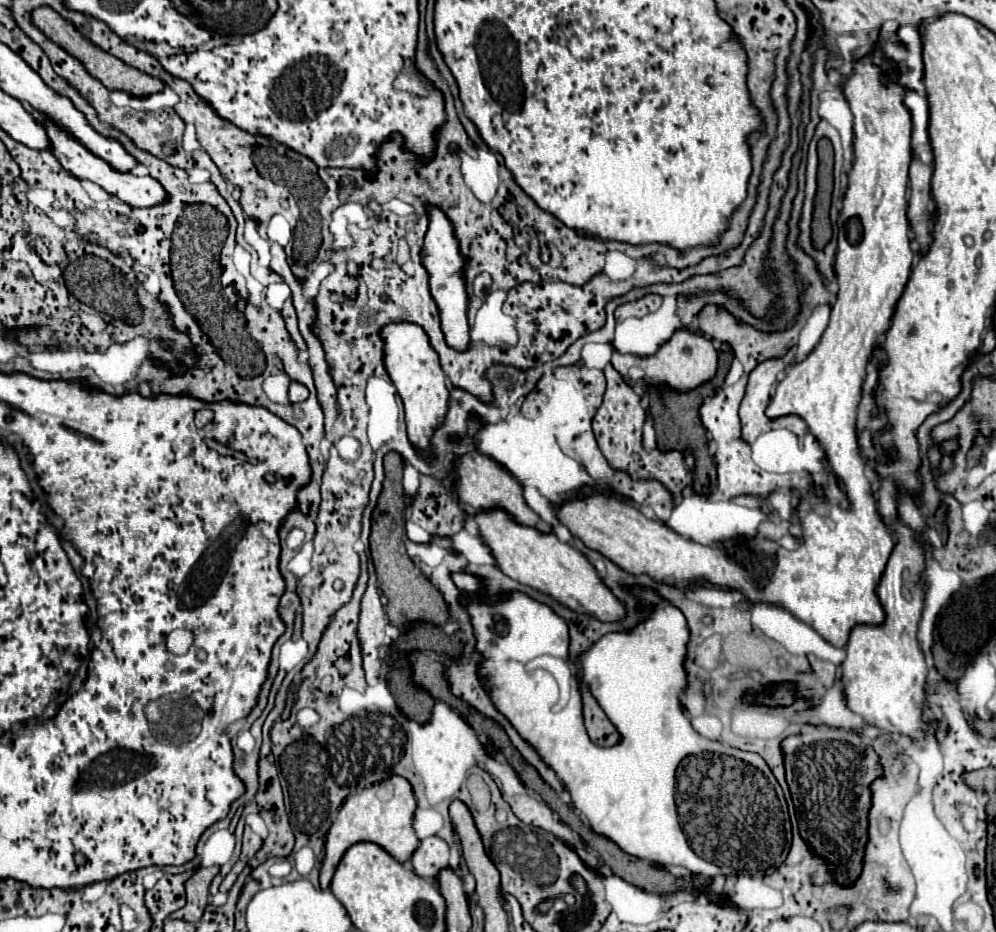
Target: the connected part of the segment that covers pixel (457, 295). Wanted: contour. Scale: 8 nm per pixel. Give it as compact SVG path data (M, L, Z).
M436 206L428 208L430 214L430 226L424 238L424 252L422 252L422 262L430 274L430 292L432 298L438 304L440 318L442 318L442 332L446 336L446 342L456 348L464 350L470 342L470 330L468 330L468 320L466 320L466 308L468 308L468 296L466 296L466 286L462 280L462 268L464 268L464 258L458 252L458 242L454 238L454 228L450 220L444 216L444 212Z

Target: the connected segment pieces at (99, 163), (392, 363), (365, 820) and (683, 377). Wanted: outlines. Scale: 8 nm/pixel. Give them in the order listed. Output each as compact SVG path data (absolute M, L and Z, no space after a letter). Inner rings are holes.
M42 118L40 122L44 122L44 130L48 130L48 140L52 142L52 154L54 154L54 158L72 176L98 184L108 194L116 196L118 200L122 200L122 202L126 202L130 206L156 206L156 204L160 204L160 202L166 200L164 188L152 176L134 176L132 172L120 174L118 170L112 170L112 166L108 166L108 162L104 162L102 158L96 158L96 154L92 154L88 148L84 148L80 142L76 142L76 138L72 138L62 126L56 126L56 122L52 122L50 118Z
M390 322L388 326L384 326L384 330L380 330L380 338L384 338L386 372L404 402L408 438L418 448L426 448L432 430L442 422L446 414L450 394L446 374L444 370L440 370L438 354L436 350L432 350L432 344L428 342L428 334L424 332L424 328L412 322Z
M390 776L384 782L378 782L372 788L362 790L360 794L348 796L326 836L326 854L320 868L320 886L324 890L328 888L342 854L356 842L374 842L382 846L386 852L390 852L398 862L408 862L418 846L416 832L412 830L414 810L416 796L412 792L412 786L406 778L400 776Z
M688 328L676 330L672 338L664 342L664 346L660 346L656 354L652 354L652 358L636 358L632 354L620 354L618 350L614 350L612 354L612 366L624 376L628 385L634 387L646 386L646 384L668 384L678 392L692 390L702 382L710 380L716 374L716 364L718 364L718 354L712 342Z

